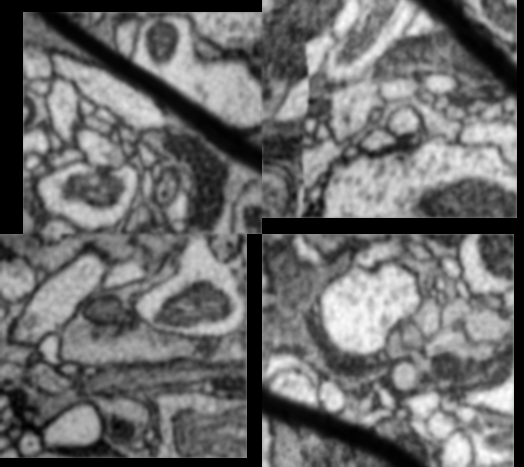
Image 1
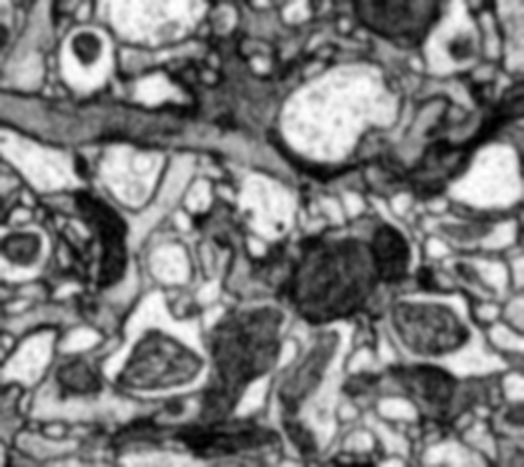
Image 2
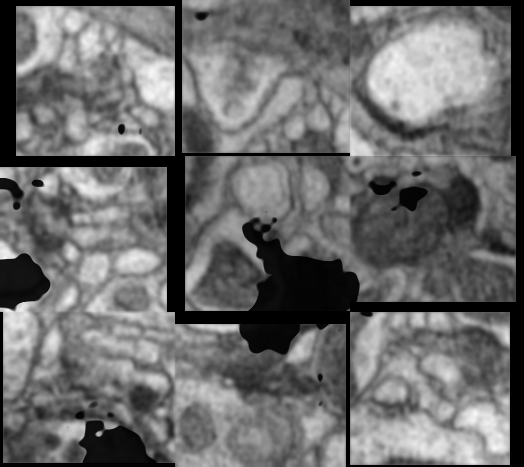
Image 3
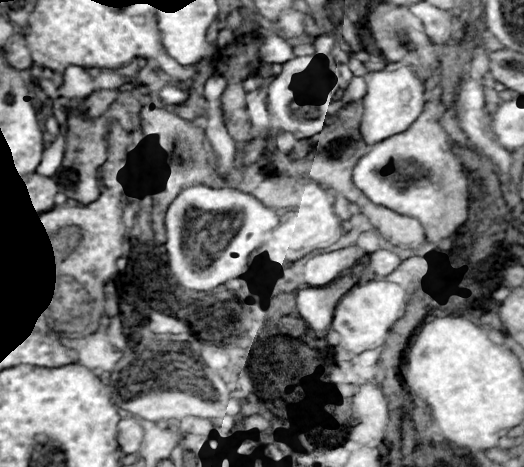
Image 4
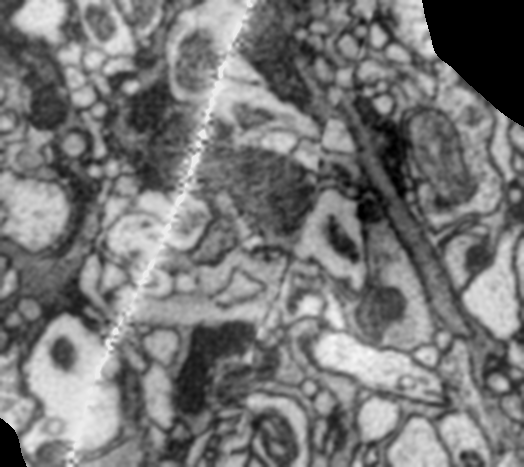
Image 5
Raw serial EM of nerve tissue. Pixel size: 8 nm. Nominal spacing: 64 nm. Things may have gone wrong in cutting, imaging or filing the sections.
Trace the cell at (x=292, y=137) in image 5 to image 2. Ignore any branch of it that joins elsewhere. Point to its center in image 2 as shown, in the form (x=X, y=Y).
(x=288, y=350)

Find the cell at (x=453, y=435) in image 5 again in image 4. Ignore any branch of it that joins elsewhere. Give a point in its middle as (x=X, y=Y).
(x=90, y=21)

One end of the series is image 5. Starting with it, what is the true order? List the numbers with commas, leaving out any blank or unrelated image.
5, 1, 2, 3, 4

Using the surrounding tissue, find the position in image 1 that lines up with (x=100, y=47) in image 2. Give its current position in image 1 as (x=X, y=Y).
(x=175, y=35)

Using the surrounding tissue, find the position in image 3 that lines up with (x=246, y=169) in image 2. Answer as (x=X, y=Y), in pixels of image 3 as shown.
(x=348, y=104)

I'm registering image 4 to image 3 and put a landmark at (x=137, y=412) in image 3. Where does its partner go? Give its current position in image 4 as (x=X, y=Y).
(x=55, y=176)

